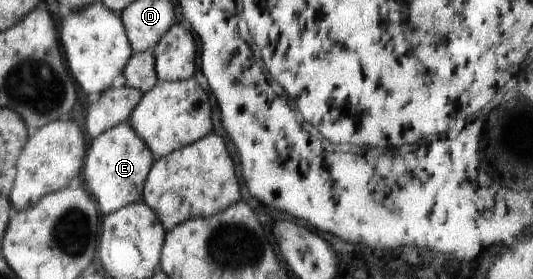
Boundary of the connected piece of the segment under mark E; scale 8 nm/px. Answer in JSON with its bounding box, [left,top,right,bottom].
[84,121,155,216]

